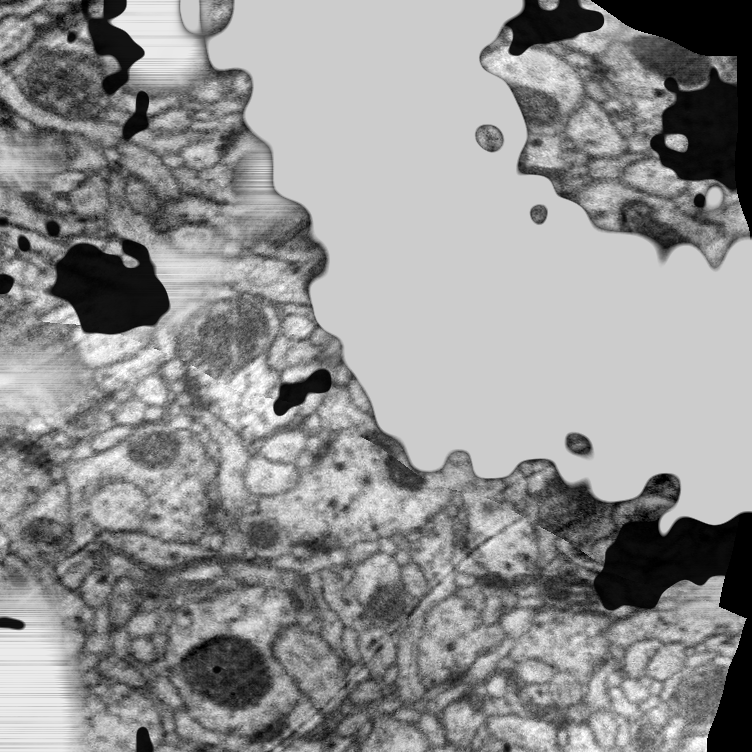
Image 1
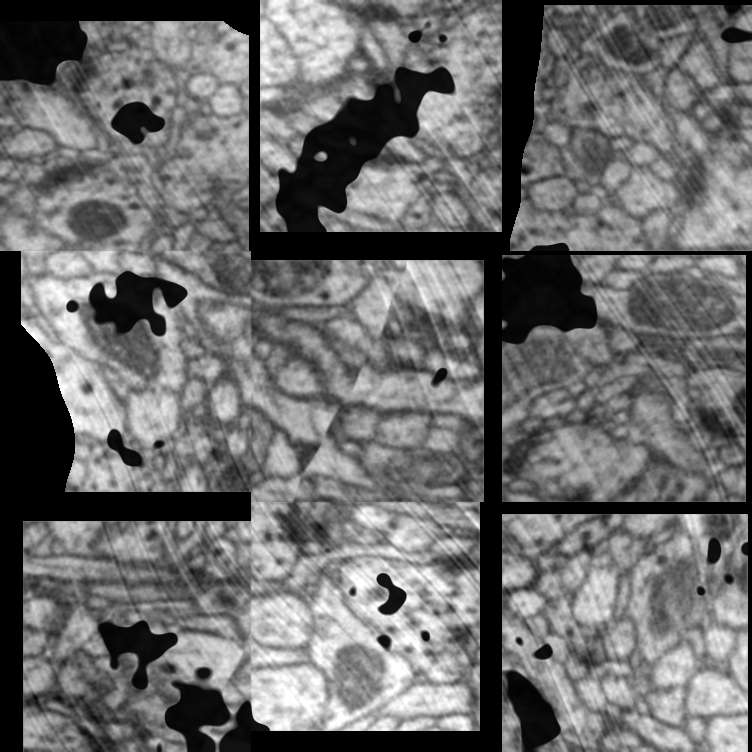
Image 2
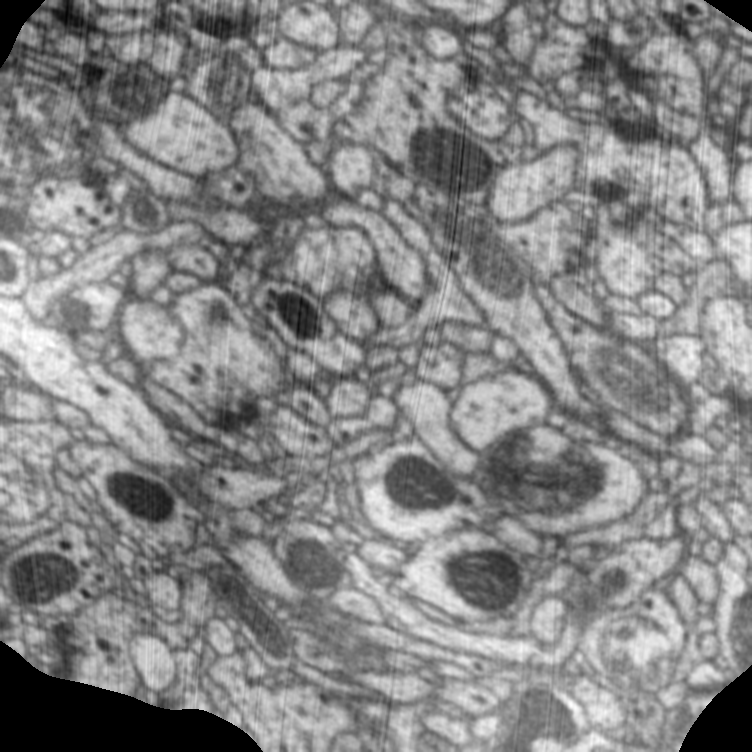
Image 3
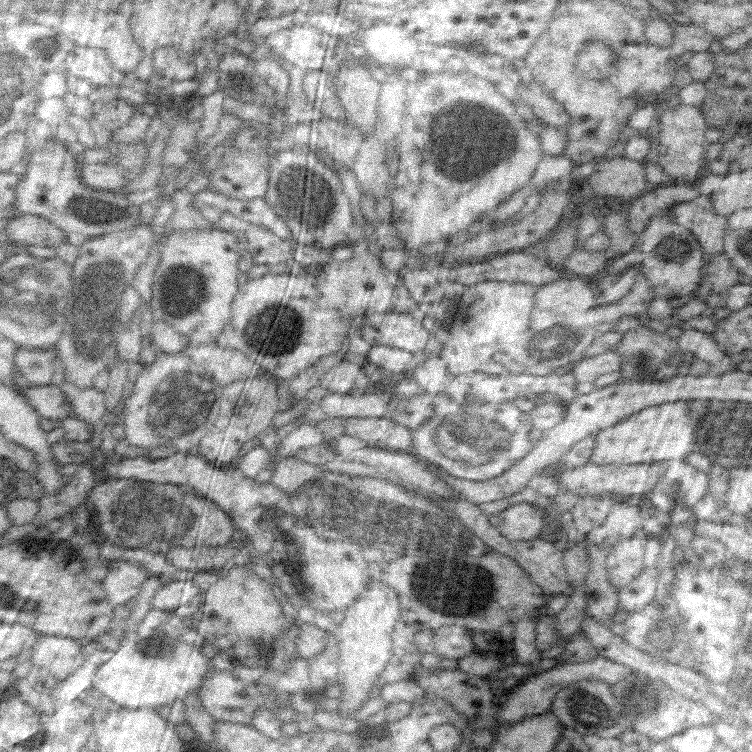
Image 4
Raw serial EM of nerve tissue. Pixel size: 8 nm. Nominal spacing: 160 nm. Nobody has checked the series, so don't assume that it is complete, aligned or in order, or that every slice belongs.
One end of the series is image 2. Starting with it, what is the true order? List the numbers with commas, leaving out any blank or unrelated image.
2, 1, 4, 3

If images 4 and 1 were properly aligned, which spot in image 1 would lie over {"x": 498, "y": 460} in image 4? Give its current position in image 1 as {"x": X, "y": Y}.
{"x": 202, "y": 310}

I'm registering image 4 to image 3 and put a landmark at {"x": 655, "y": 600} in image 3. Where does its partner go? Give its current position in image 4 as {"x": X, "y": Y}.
{"x": 49, "y": 355}

